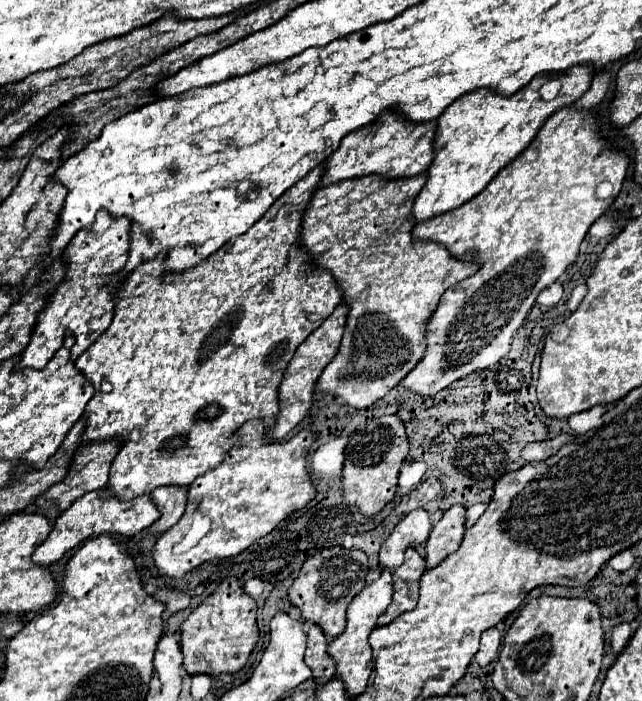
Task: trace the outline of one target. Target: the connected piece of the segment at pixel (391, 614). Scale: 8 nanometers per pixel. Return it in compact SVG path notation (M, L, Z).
M405 551L405 561L401 567L393 571L393 601L385 609L385 613L377 619L377 625L387 625L401 613L413 609L417 605L419 595L419 579L425 573L425 559L415 551Z

